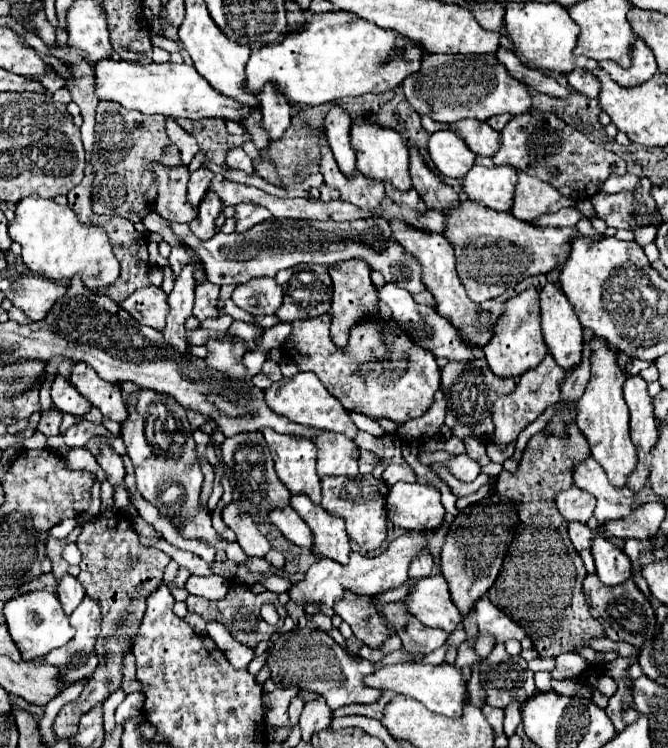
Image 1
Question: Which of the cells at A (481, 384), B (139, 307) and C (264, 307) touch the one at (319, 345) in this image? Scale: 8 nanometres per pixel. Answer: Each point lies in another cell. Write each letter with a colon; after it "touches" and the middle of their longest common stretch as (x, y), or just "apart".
A: touches (440, 378)
B: apart
C: apart

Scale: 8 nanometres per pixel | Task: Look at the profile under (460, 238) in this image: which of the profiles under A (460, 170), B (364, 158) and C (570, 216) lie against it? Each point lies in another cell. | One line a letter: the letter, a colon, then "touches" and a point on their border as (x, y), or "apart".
A: apart
B: apart
C: touches (551, 226)

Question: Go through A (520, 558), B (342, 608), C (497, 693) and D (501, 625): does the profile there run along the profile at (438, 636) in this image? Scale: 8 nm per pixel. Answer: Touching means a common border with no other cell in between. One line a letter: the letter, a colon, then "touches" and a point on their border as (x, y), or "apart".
A: apart
B: touches (384, 619)
C: apart
D: apart

